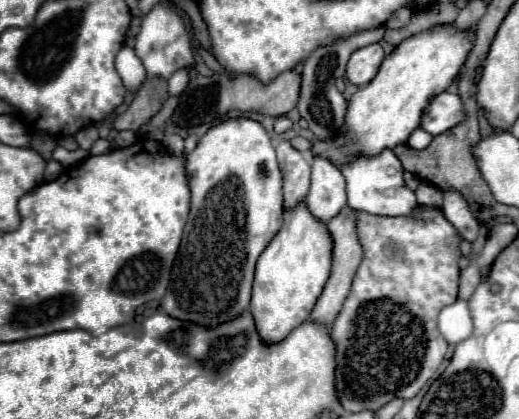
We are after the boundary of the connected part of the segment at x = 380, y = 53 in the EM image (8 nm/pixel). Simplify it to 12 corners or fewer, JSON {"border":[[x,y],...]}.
{"border":[[378,43],[354,51],[348,81],[366,85],[378,73],[384,49]]}

